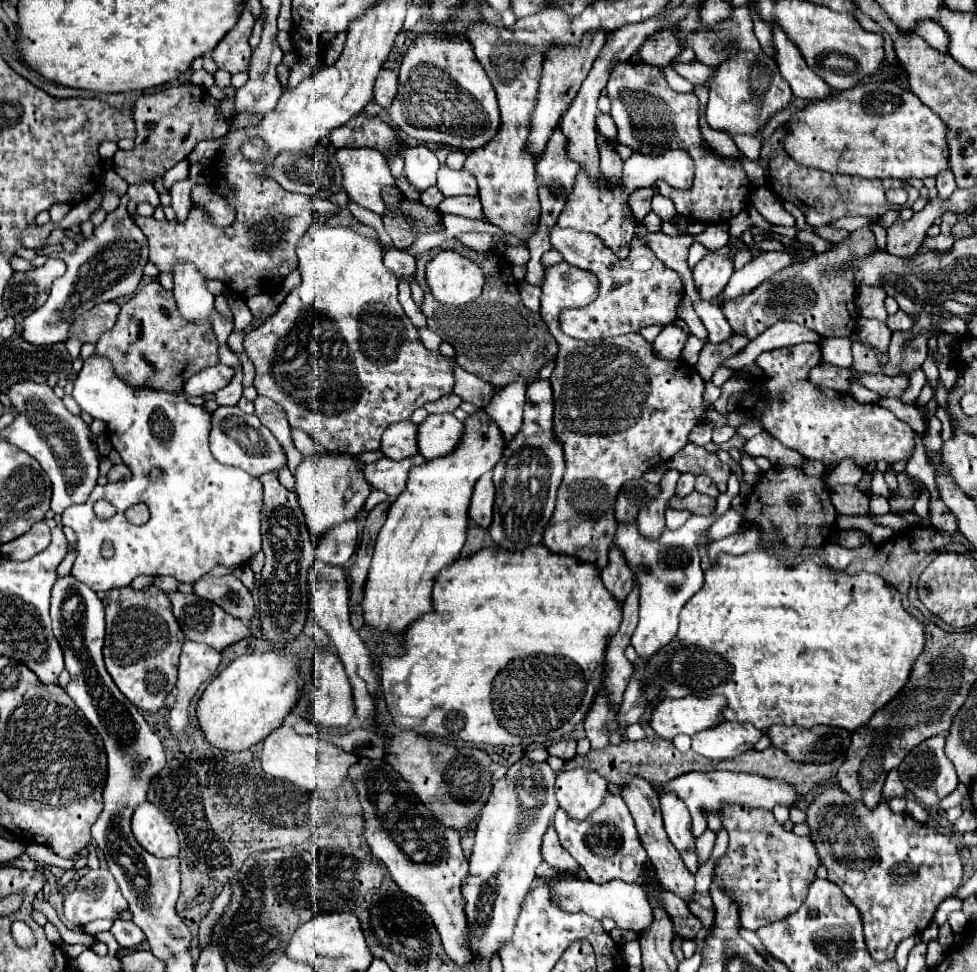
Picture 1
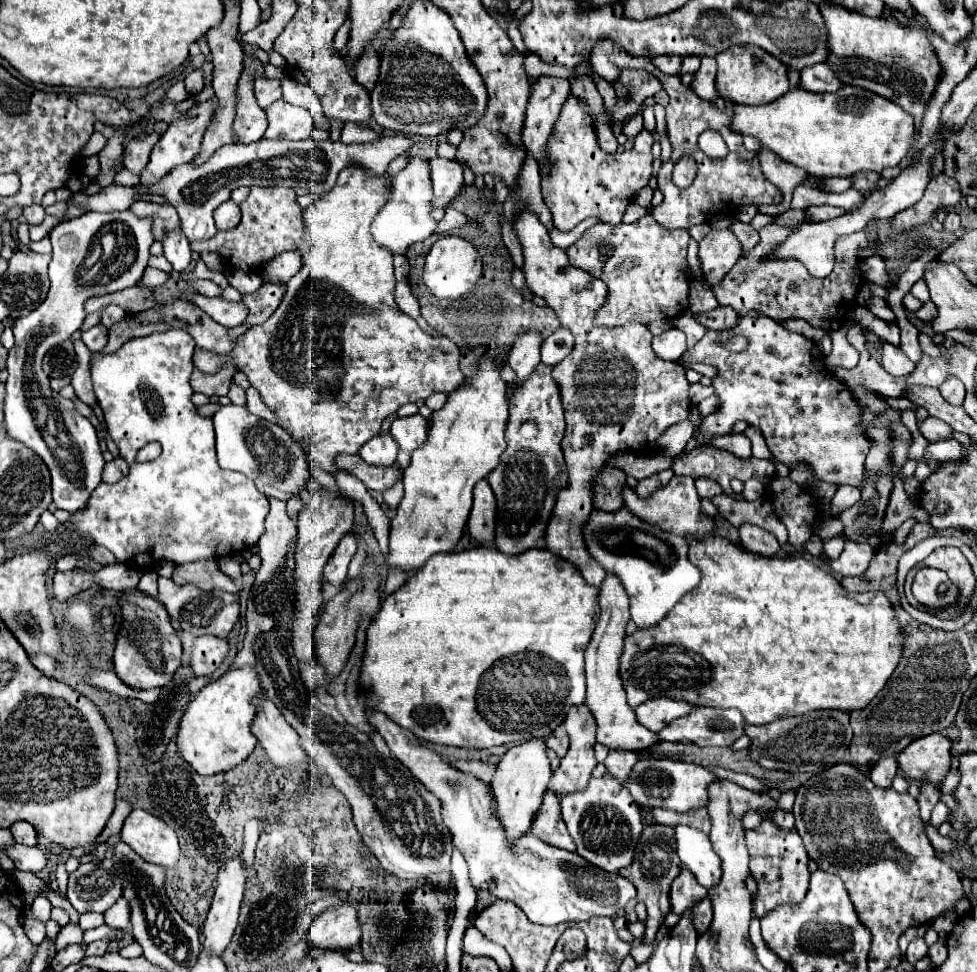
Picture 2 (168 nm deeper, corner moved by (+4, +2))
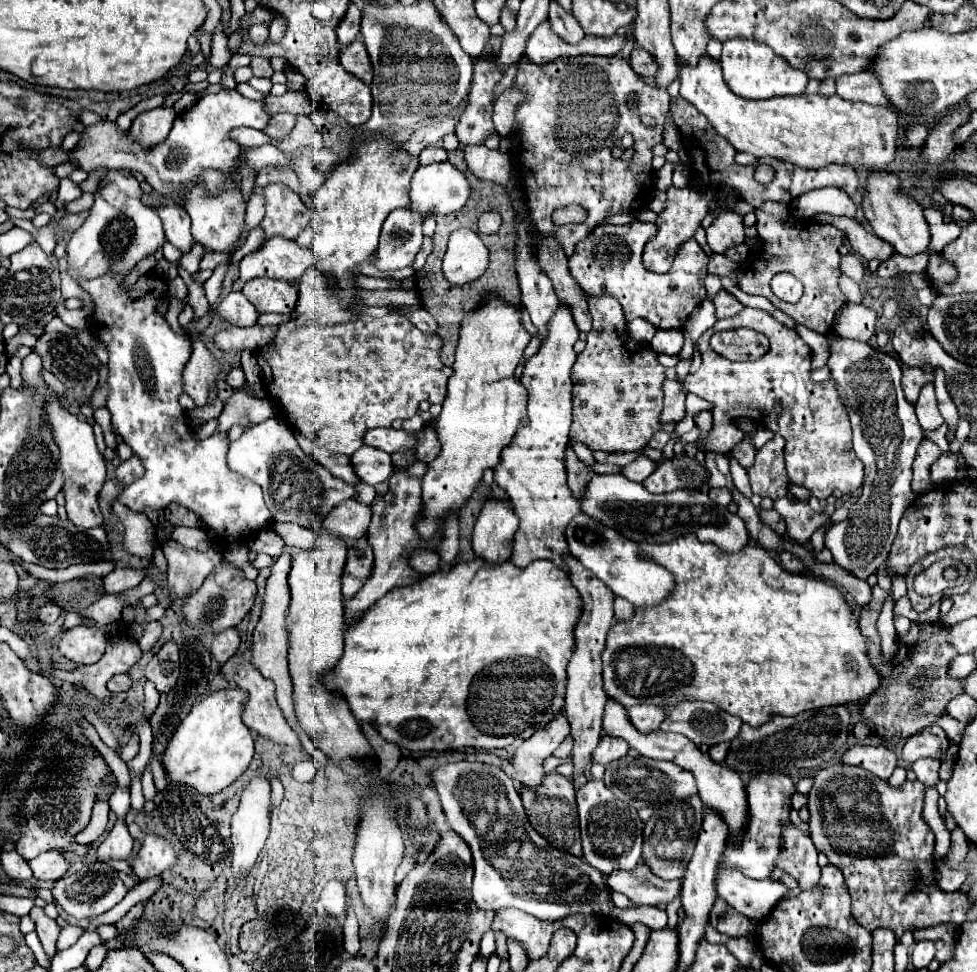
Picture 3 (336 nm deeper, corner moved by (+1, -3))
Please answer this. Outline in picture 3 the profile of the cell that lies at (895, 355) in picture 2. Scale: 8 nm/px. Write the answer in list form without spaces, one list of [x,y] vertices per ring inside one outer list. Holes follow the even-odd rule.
[[[903,366],[901,385],[903,392],[905,392],[905,396],[907,396],[907,400],[909,400],[911,404],[915,404],[915,402],[917,402],[917,396],[919,396],[921,386],[923,386],[923,384],[927,384],[929,380],[933,380],[933,376],[931,376],[931,374],[921,372],[919,368],[907,368],[907,366]]]

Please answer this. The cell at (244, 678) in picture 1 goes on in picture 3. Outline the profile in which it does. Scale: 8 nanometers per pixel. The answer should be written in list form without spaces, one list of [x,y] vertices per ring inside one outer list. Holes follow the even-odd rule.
[[[225,688],[213,692],[191,708],[191,712],[175,730],[175,736],[171,738],[171,744],[163,756],[163,764],[171,780],[195,786],[199,794],[209,796],[227,788],[249,768],[255,746],[249,728],[241,720],[245,700],[245,690]]]

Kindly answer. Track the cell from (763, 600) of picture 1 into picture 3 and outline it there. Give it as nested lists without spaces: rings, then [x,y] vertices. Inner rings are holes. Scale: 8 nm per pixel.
[[[681,536],[675,542],[669,544],[641,544],[641,550],[649,556],[653,556],[659,564],[663,564],[667,570],[671,570],[675,574],[675,592],[669,600],[665,600],[663,604],[659,604],[659,608],[637,608],[635,616],[631,622],[621,622],[615,624],[607,636],[607,646],[603,650],[603,684],[605,684],[605,692],[609,698],[617,700],[619,704],[623,704],[625,708],[637,706],[637,704],[655,704],[655,706],[663,706],[663,708],[673,708],[675,702],[683,702],[683,700],[703,700],[703,702],[713,702],[717,704],[721,710],[739,716],[743,722],[747,722],[749,726],[761,726],[767,724],[771,720],[771,716],[795,716],[799,712],[805,710],[815,710],[815,708],[823,708],[823,706],[845,706],[845,704],[859,704],[865,698],[873,696],[879,692],[883,678],[877,672],[877,668],[873,668],[873,664],[869,662],[869,652],[867,652],[867,636],[861,634],[859,624],[857,624],[857,616],[851,612],[847,600],[843,598],[841,590],[835,588],[833,584],[821,580],[821,578],[813,578],[809,574],[799,574],[799,572],[787,572],[781,568],[781,564],[777,560],[773,560],[771,552],[763,550],[761,546],[745,546],[741,552],[735,554],[725,554],[723,550],[719,550],[715,544],[701,544],[699,540],[695,540],[695,536]]]

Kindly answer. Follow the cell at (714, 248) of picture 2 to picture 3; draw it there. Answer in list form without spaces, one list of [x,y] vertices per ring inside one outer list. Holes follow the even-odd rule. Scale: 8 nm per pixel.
[[[723,212],[719,218],[707,228],[707,244],[711,252],[725,254],[729,248],[745,242],[743,234],[743,218],[733,212]]]

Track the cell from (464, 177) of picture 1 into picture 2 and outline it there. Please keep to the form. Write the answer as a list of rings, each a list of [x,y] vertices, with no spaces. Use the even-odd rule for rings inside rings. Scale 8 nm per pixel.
[[[428,159],[430,165],[430,179],[432,179],[432,193],[436,197],[456,197],[464,185],[462,181],[462,167],[450,159]]]

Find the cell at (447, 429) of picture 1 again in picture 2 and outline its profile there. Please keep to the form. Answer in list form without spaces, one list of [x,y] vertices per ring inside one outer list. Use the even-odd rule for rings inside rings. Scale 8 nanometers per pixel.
[[[420,413],[410,417],[398,417],[390,427],[390,435],[404,451],[418,449],[426,441],[426,431],[428,431],[428,421]]]

